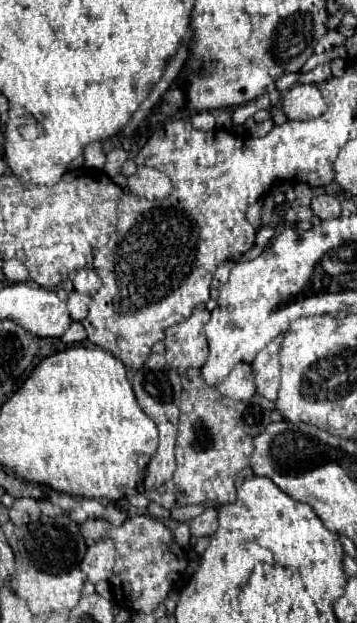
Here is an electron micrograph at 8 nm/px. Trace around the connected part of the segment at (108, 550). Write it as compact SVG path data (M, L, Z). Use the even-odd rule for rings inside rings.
M100 541L94 543L92 547L88 547L80 569L86 573L90 583L98 583L98 581L106 581L112 575L114 569L114 545L110 541Z

